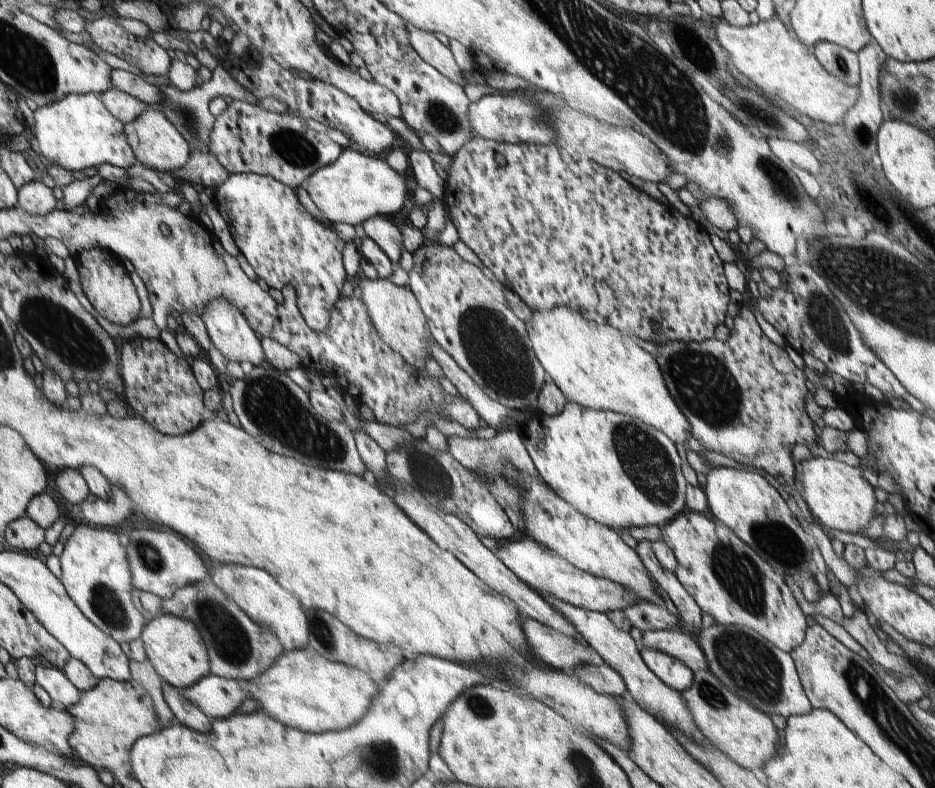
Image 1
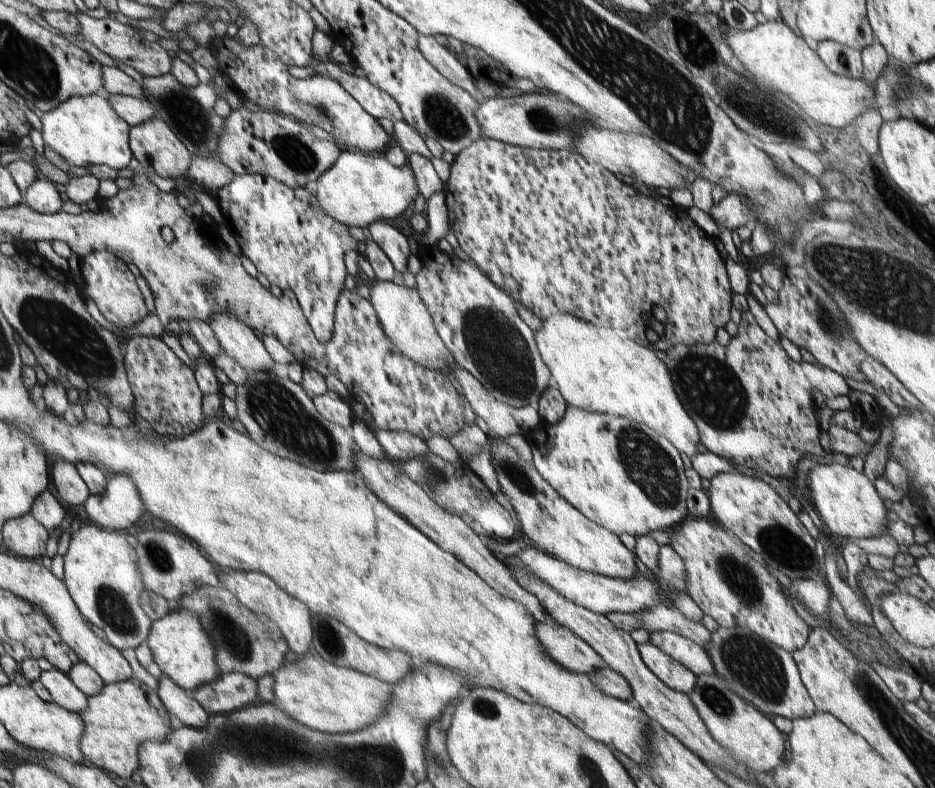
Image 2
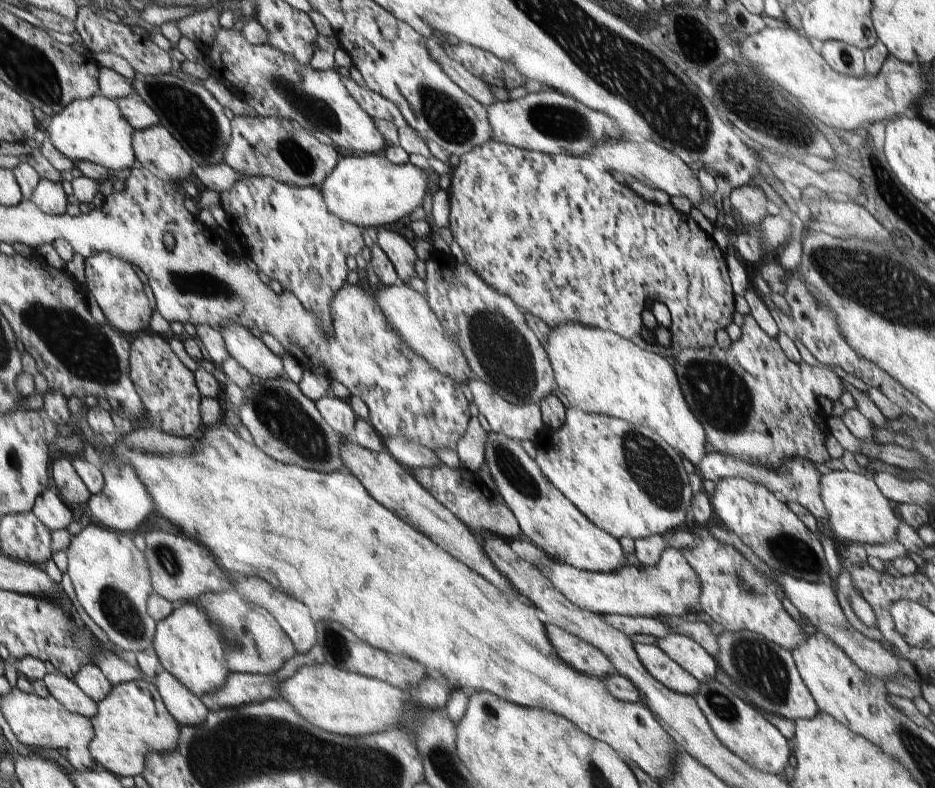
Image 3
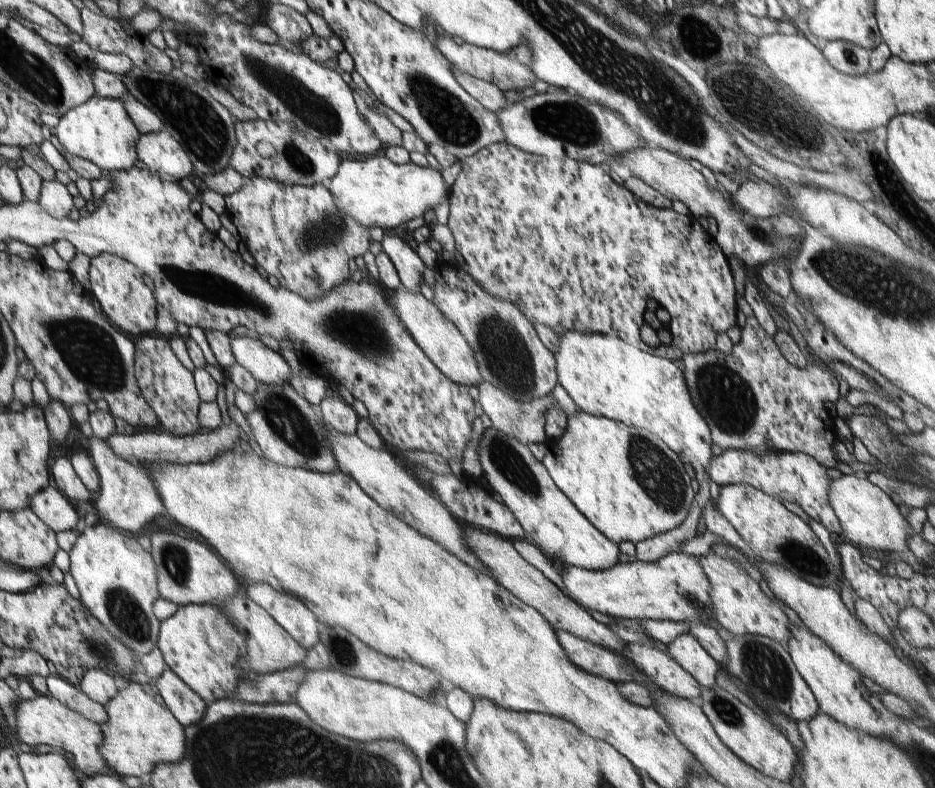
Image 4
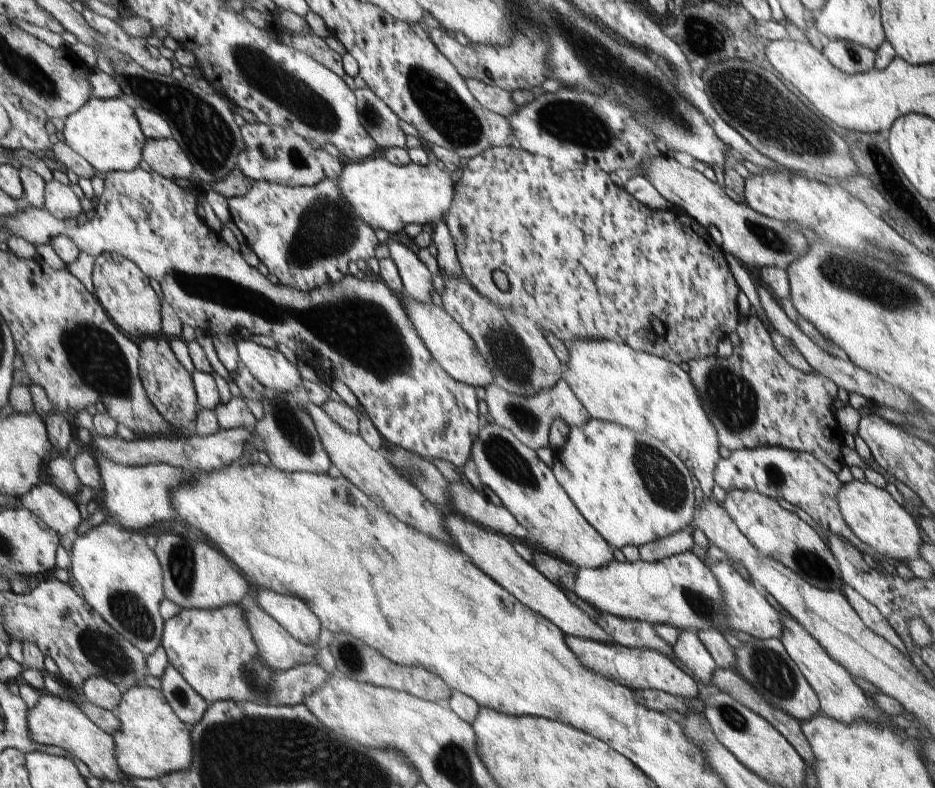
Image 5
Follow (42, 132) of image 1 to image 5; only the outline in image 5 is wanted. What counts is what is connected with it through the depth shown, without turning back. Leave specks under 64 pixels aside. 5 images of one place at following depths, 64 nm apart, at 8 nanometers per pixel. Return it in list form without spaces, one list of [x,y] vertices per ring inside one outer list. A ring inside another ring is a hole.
[[[123,96],[99,100],[89,98],[87,104],[63,120],[63,142],[85,158],[95,170],[109,172],[131,172],[143,160],[143,146],[147,142],[131,102]]]

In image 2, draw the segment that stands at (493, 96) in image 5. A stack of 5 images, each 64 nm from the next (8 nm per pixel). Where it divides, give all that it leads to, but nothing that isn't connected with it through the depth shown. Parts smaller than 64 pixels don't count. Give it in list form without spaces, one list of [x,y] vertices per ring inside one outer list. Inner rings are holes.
[[[417,32],[417,48],[425,56],[425,60],[429,64],[433,64],[433,68],[437,68],[437,72],[441,72],[441,76],[445,76],[449,82],[453,82],[455,86],[459,86],[467,94],[477,92],[477,88],[473,86],[475,78],[467,72],[467,68],[463,68],[459,64],[453,50],[441,46],[435,40],[435,36],[423,36],[421,32]]]

